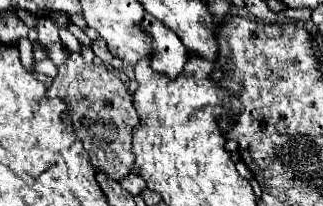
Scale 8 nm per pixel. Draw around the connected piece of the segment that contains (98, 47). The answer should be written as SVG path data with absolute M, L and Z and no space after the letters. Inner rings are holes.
M102 38L92 40L92 50L94 50L94 54L96 54L106 66L110 66L110 68L114 68L114 70L122 68L122 60L116 58L116 56L108 50L108 46L106 46L106 42L104 42Z

